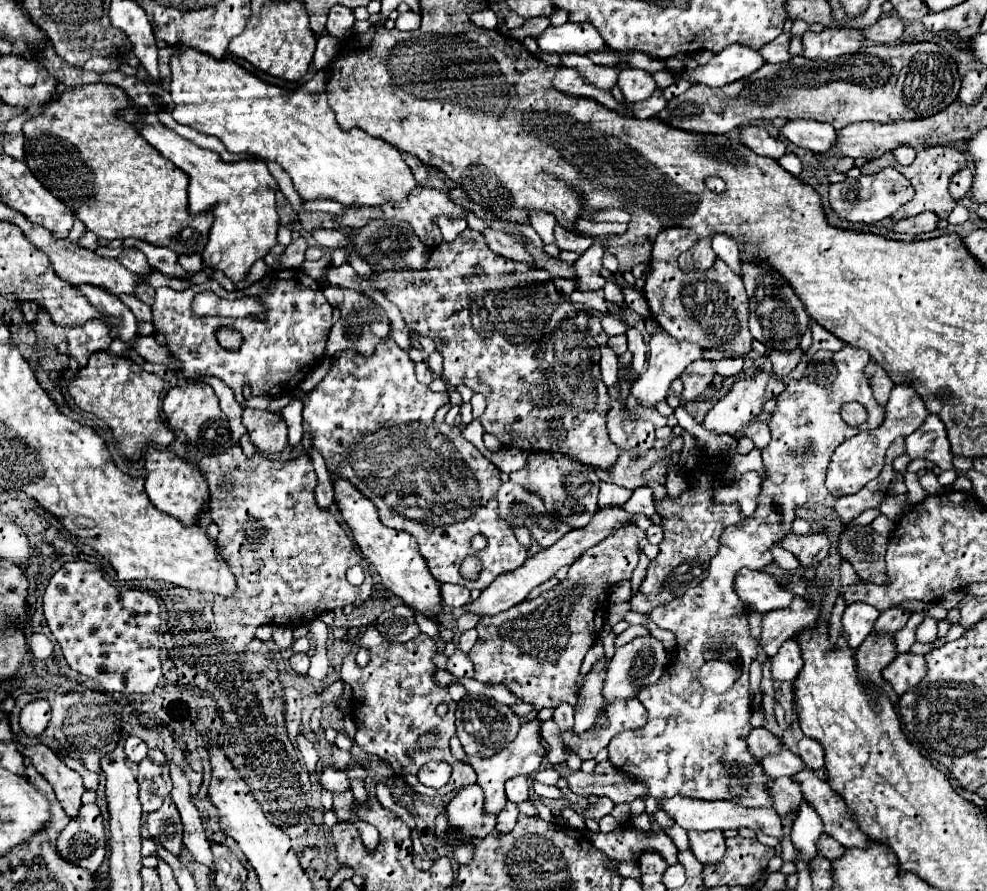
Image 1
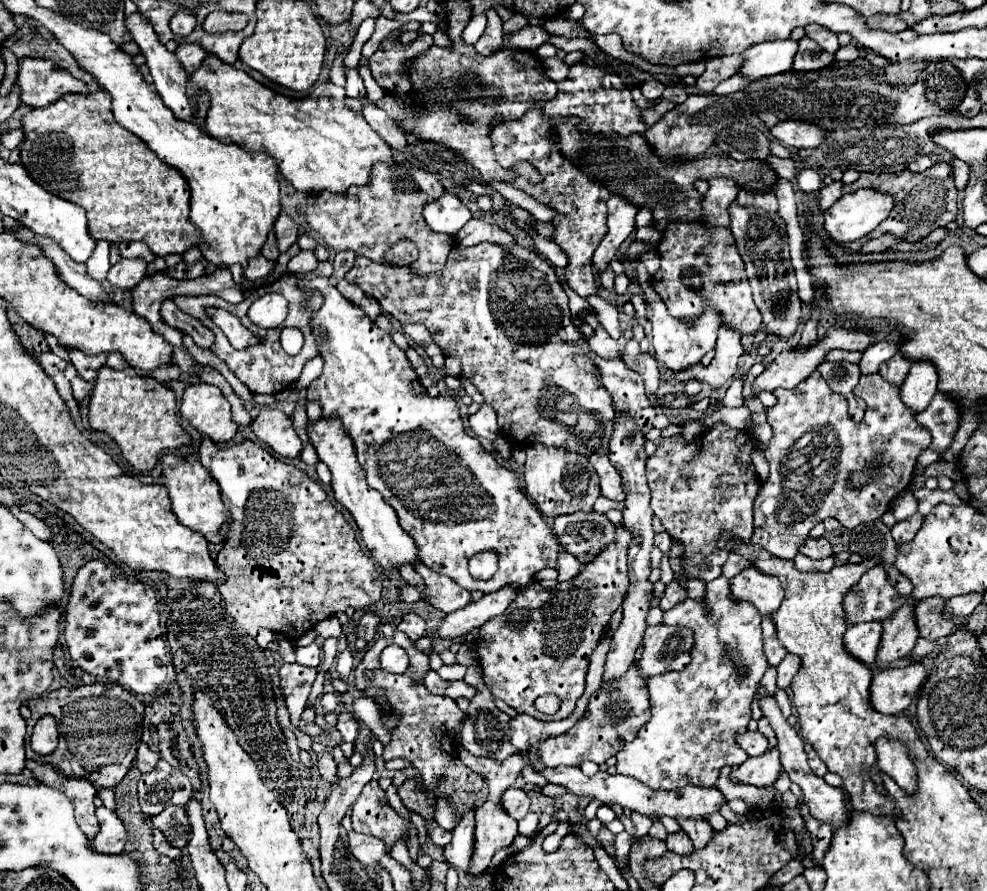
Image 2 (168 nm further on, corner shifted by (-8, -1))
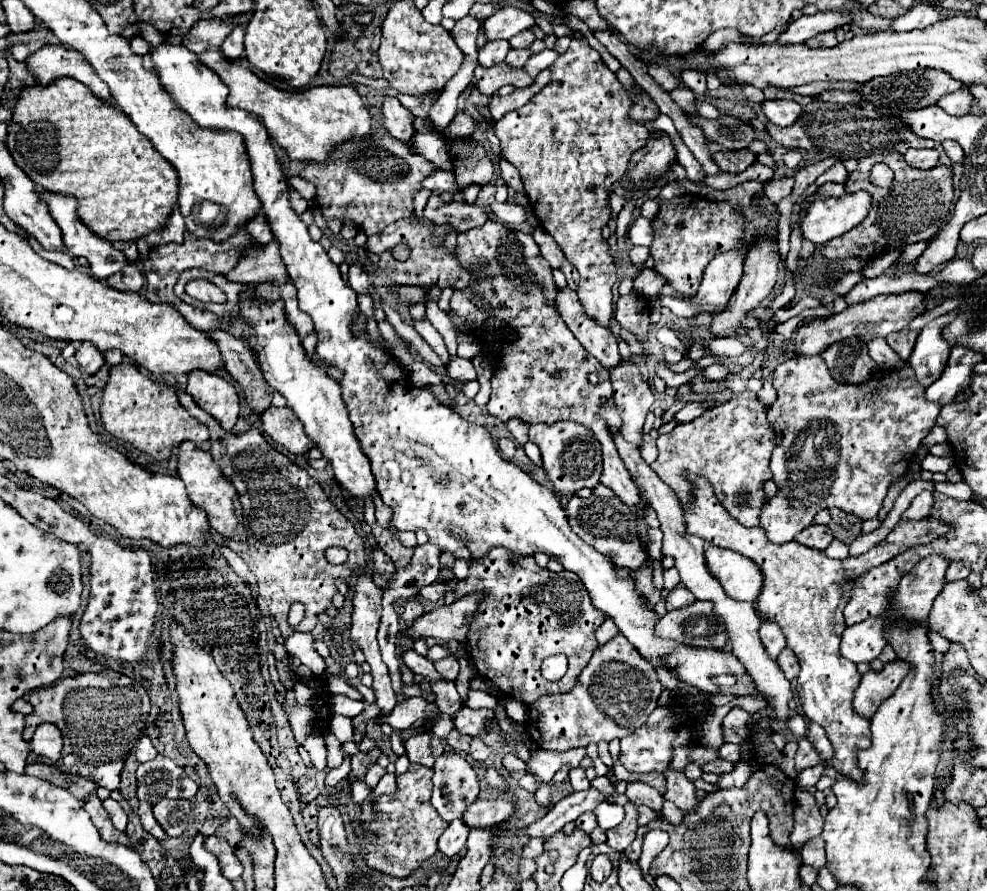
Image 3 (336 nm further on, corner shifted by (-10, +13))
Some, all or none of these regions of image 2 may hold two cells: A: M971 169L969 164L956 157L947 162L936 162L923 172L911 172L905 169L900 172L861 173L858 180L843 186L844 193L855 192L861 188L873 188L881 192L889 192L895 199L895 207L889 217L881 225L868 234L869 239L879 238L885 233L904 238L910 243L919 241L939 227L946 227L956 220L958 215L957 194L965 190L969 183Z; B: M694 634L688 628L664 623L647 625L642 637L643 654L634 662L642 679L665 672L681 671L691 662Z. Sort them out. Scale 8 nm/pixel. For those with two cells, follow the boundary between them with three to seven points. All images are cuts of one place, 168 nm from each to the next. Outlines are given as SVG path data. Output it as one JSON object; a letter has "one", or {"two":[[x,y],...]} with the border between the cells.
{"A":{"two":[[950,163],[953,183],[958,191]]},"B":{"two":[[690,652],[681,651],[667,666],[668,670]]}}

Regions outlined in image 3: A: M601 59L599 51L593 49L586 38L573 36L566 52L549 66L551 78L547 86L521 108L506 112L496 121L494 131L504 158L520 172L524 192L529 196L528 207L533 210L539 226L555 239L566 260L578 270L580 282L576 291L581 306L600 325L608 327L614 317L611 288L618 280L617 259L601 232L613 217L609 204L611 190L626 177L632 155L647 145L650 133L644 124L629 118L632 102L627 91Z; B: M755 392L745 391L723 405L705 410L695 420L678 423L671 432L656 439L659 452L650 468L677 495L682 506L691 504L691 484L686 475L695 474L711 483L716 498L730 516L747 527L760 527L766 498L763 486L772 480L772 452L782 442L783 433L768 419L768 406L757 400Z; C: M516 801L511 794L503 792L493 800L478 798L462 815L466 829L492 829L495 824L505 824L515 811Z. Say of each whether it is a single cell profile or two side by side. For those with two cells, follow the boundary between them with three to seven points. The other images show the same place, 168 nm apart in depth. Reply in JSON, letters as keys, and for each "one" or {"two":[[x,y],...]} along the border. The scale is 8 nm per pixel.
{"A":"one","B":"one","C":"one"}

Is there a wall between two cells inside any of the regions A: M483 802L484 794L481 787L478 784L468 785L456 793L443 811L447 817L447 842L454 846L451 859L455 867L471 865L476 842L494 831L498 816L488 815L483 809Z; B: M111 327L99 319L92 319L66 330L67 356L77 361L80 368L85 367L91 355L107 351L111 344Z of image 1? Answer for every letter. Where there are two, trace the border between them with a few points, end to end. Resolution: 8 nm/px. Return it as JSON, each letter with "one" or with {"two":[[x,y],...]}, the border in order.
{"A":"one","B":"one"}

